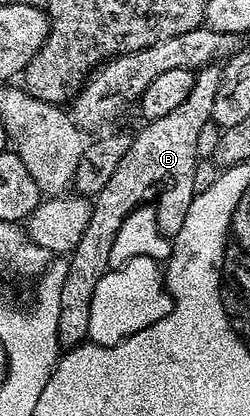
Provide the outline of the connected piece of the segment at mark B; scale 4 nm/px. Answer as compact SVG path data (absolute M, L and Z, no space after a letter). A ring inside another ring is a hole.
M213 64L203 66L196 71L194 88L186 104L174 108L162 120L144 122L140 131L135 131L130 148L126 148L126 156L122 156L118 168L114 168L114 176L94 196L90 224L86 224L86 232L82 232L82 240L67 255L68 271L66 281L62 284L62 304L58 312L58 340L61 347L75 348L88 337L90 328L90 306L94 297L94 288L110 269L110 248L122 222L139 206L151 203L163 190L176 186L176 198L181 207L191 204L195 195L195 166L198 161L198 132L207 122L212 121L214 112L214 96L218 92L218 84L222 84L221 67Z

